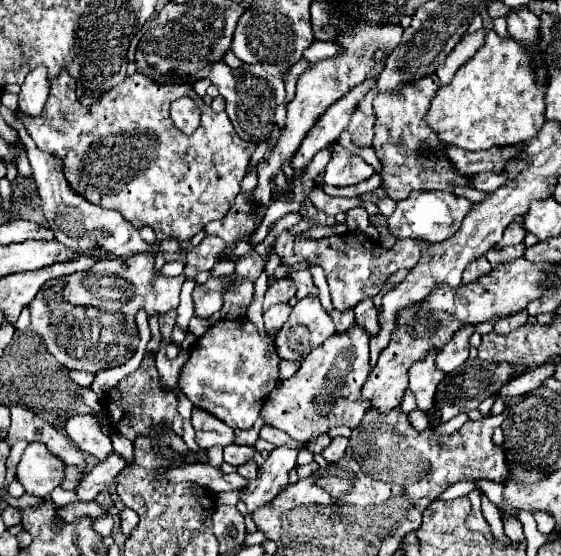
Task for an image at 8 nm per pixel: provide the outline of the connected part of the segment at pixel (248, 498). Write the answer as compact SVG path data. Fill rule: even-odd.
M280 445L270 451L268 459L258 469L258 477L248 483L248 493L242 495L248 513L272 501L288 485L288 473L296 465L298 453L300 449L292 449L288 445Z

